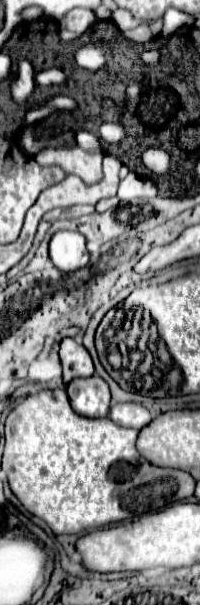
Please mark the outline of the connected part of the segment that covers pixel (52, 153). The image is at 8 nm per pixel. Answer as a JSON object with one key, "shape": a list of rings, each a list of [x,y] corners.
{"shape":[[[48,147],[34,157],[40,165],[58,165],[66,175],[78,175],[86,185],[94,185],[102,179],[102,153],[92,155],[80,147]]]}

